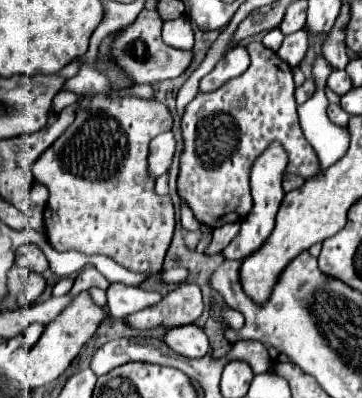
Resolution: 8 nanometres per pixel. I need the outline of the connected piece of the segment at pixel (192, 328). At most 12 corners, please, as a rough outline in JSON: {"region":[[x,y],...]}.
{"region":[[195,324],[165,332],[165,342],[185,358],[209,352],[207,336]]}

